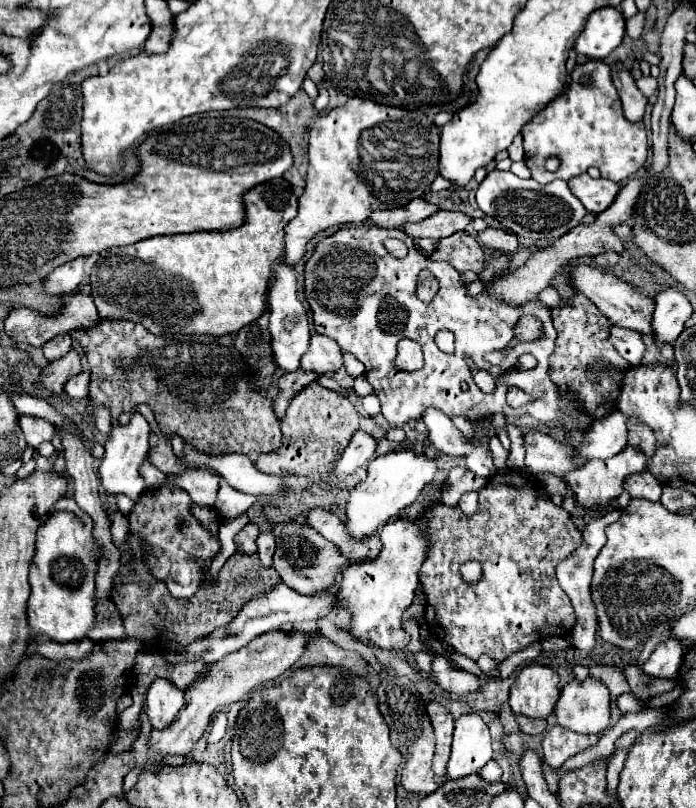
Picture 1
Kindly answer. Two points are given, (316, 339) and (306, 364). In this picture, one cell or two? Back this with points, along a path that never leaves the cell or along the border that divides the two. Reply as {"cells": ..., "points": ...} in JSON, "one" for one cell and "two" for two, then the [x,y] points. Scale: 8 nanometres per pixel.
{"cells":"one","points":[[317,354]]}

